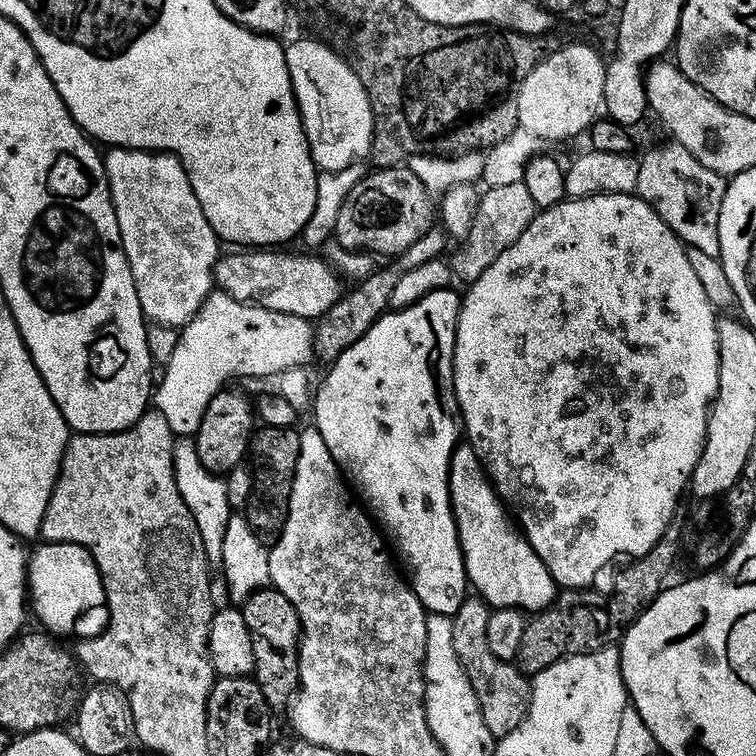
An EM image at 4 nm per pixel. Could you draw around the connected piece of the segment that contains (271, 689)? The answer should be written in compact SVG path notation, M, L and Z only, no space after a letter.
M259 588L244 599L242 611L253 640L254 679L269 708L287 709L300 686L300 619L298 610L276 588Z

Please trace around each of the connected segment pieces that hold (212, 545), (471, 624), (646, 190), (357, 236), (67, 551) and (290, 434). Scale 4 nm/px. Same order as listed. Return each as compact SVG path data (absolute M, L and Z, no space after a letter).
M179 439L173 445L172 461L174 462L175 482L179 493L182 494L183 501L186 502L187 509L190 510L199 533L202 534L202 546L208 555L208 567L212 570L223 569L222 541L225 537L226 526L229 525L229 518L232 515L226 494L226 481L217 473L210 472L202 466L196 445L191 439L182 441Z
M469 595L458 606L451 616L453 622L454 652L462 670L465 671L474 694L477 695L478 706L481 707L482 720L490 729L493 738L510 734L526 718L528 700L532 696L532 685L529 677L521 672L513 661L497 658L486 642L486 622L490 606L479 595Z
M675 142L660 144L639 157L638 186L635 195L651 206L680 237L688 248L702 250L711 256L720 255L718 246L718 214L722 210L722 198L728 189L728 180L714 170L702 166L686 146Z
M407 166L395 168L376 168L362 177L346 194L346 202L342 202L342 210L338 210L338 222L334 236L342 246L353 250L363 250L377 257L392 256L395 252L404 252L411 244L416 244L428 232L434 220L434 200L427 188L422 186L419 178Z
M40 542L34 554L28 556L27 591L30 593L30 608L36 611L43 627L49 633L68 632L76 624L79 616L87 614L91 608L105 603L104 583L92 555L77 544L53 544Z
M295 427L255 429L250 445L250 469L254 495L246 512L250 530L266 546L274 545L288 521L288 500L292 496L292 483L298 466L300 432Z

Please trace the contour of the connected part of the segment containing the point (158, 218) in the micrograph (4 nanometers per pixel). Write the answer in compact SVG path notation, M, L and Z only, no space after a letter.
M109 147L103 153L104 169L110 186L110 194L114 202L114 214L118 218L118 230L120 231L120 245L124 248L126 258L130 262L130 270L134 274L134 290L138 290L138 302L142 306L145 317L153 325L165 324L168 328L179 330L187 324L188 319L202 306L202 302L208 299L209 294L214 290L214 269L216 261L221 255L221 241L216 231L210 226L206 214L202 214L202 206L194 194L194 186L190 186L190 178L182 166L178 157L170 152L147 152L145 148L113 148Z

